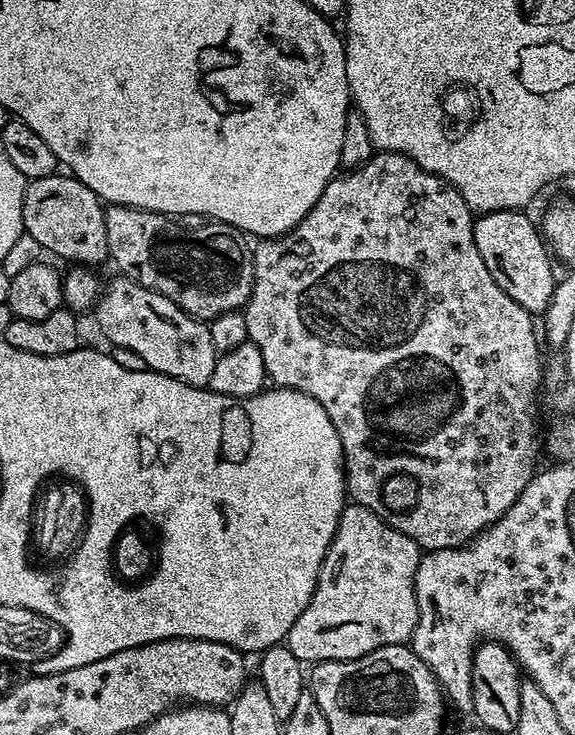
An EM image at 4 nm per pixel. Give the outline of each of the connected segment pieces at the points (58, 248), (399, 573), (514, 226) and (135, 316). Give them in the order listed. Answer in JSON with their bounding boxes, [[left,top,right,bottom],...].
[[22,174,109,266],[286,503,422,666],[472,210,557,314],[95,278,217,388]]

